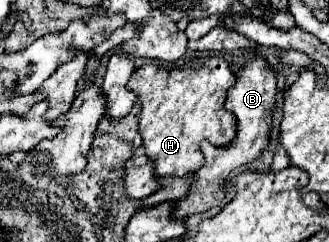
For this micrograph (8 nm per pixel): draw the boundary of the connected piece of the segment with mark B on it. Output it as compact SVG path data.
M260 55L248 59L236 73L236 85L228 89L228 99L226 99L226 109L234 113L236 117L236 137L228 147L216 147L210 143L202 145L202 153L206 157L206 163L200 171L192 173L194 185L190 193L178 201L176 205L176 217L184 219L192 213L202 213L208 211L210 207L216 207L222 203L226 197L228 185L230 185L230 173L244 163L256 161L262 151L268 147L270 141L270 131L272 131L272 113L276 107L276 75L270 69L268 61Z

